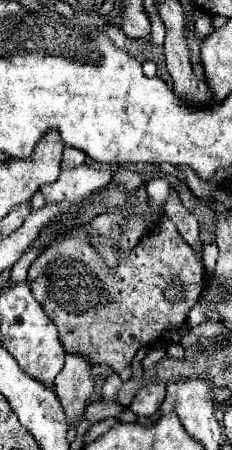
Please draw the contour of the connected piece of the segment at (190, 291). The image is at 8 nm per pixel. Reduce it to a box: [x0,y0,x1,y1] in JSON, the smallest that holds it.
[28,216,204,372]

